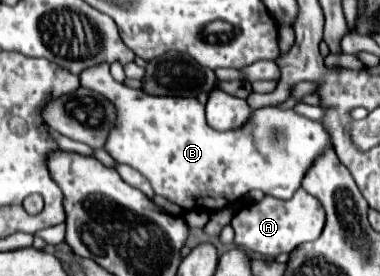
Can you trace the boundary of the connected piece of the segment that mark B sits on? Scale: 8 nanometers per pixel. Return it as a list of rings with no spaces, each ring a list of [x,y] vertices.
[[[110,66],[84,70],[80,84],[104,94],[118,106],[118,126],[110,134],[104,150],[120,164],[142,172],[156,194],[184,210],[220,210],[250,190],[262,190],[268,196],[288,200],[300,188],[314,156],[330,146],[322,124],[298,116],[294,110],[266,106],[254,110],[254,118],[242,130],[218,132],[206,124],[204,106],[196,98],[152,96],[134,90],[116,82]]]

